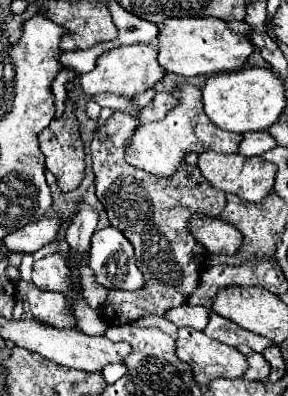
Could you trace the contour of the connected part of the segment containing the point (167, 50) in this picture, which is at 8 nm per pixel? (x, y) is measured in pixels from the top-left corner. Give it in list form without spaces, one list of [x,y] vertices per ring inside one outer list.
[[[168,18],[158,34],[158,64],[166,72],[186,78],[240,70],[252,52],[254,44],[244,34],[230,30],[220,18]]]

